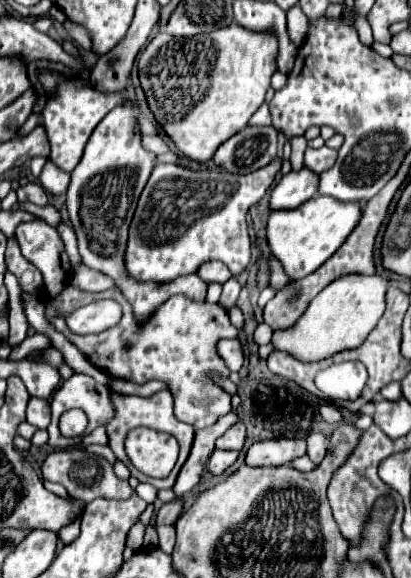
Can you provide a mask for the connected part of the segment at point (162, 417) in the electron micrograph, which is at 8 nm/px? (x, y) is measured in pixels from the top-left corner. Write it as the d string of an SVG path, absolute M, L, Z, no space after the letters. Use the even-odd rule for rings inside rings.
M165 389L159 391L159 393L155 393L155 395L151 395L151 397L139 397L139 395L115 395L115 393L113 393L113 395L111 395L111 401L113 401L113 405L115 405L115 417L107 423L105 429L107 429L107 435L109 435L109 447L113 449L115 457L117 457L119 461L123 461L123 463L129 467L131 475L137 477L139 481L151 483L151 485L155 485L157 489L171 489L173 483L175 483L175 479L177 479L177 473L179 473L181 465L185 463L185 459L187 459L187 455L189 455L189 451L191 451L193 437L195 437L195 429L193 429L191 425L187 425L187 423L175 419L175 415L173 415L173 397L171 397L171 393L165 391ZM135 427L149 427L149 429L155 429L155 431L163 431L163 433L173 435L173 437L179 441L179 447L181 447L181 449L179 449L179 461L175 463L175 467L173 467L173 471L169 473L169 477L165 477L165 479L147 477L147 475L143 475L141 471L137 471L137 469L133 467L131 459L129 459L127 453L125 453L123 441L125 441L125 435L127 435L131 429L135 429Z

